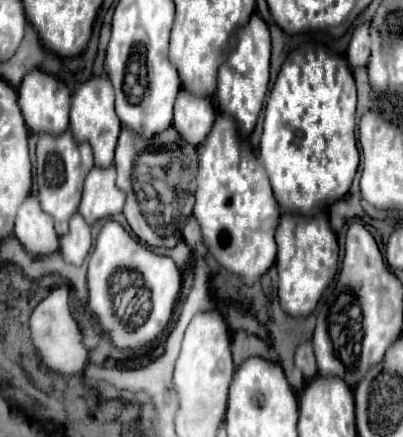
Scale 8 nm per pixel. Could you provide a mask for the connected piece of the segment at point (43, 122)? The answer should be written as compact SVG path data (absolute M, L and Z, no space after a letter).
M41 69L29 71L23 77L23 81L17 89L17 95L19 95L21 113L23 113L25 123L31 131L35 131L35 133L63 133L63 129L69 127L69 99L71 99L71 93L69 93L67 85L63 81L59 81L55 75L45 73Z

